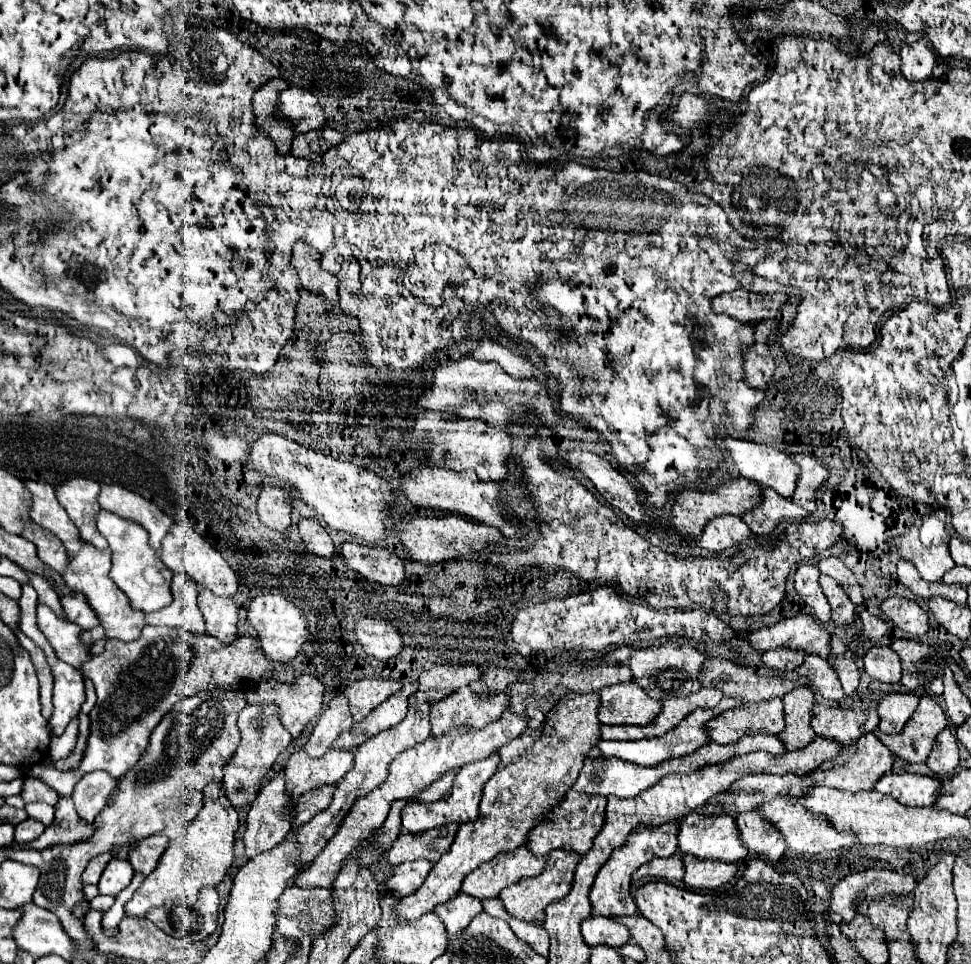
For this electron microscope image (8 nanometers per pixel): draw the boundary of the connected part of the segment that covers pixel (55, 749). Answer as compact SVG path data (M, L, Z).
M78 720L70 722L70 724L66 726L66 732L50 742L50 756L52 756L54 760L68 758L70 752L74 750L74 746L76 746L76 738L78 738Z

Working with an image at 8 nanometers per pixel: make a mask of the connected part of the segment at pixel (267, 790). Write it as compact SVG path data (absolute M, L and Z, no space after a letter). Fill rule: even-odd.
M282 772L266 782L256 800L252 802L246 818L244 846L246 858L270 852L290 832L290 822L282 818L282 806L286 806L286 786L282 786Z

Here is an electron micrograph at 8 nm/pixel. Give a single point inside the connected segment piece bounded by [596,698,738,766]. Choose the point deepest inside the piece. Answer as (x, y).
(689, 735)

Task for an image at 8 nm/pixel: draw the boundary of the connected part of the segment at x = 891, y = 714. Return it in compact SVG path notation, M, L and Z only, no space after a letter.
M900 692L884 696L878 706L878 716L880 716L878 728L884 734L900 734L904 724L914 714L918 700L920 698L916 694L900 694Z

